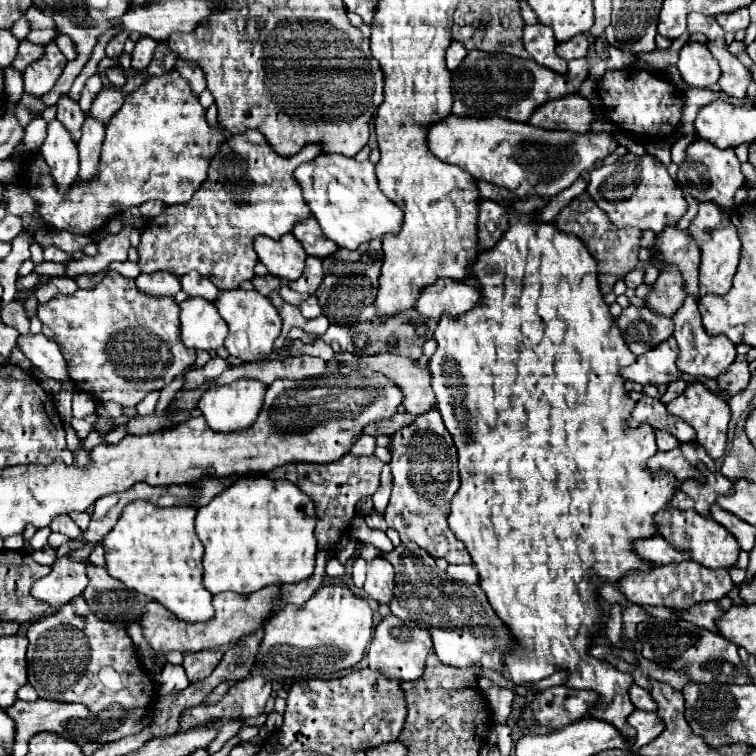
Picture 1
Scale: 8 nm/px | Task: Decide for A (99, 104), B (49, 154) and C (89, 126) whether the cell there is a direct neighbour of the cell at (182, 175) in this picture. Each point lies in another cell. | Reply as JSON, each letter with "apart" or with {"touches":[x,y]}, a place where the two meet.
{"A":{"touches":[124,100]},"B":{"touches":[58,185]},"C":{"touches":[99,157]}}

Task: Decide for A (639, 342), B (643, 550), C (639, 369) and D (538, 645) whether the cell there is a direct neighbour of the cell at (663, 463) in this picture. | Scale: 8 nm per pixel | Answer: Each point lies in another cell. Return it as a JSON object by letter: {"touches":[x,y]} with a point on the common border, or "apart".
{"A":"apart","B":"apart","C":"apart","D":{"touches":[660,471]}}

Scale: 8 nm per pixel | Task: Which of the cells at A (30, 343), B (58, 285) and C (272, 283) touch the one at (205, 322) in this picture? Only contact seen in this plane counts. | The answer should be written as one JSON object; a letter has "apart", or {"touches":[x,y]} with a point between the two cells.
{"A":"apart","B":"apart","C":"apart"}

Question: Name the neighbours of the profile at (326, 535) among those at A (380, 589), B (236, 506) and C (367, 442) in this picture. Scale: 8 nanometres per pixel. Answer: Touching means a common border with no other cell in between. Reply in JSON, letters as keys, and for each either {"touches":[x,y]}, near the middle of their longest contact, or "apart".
{"A":"apart","B":{"touches":[307,497]},"C":{"touches":[360,455]}}

